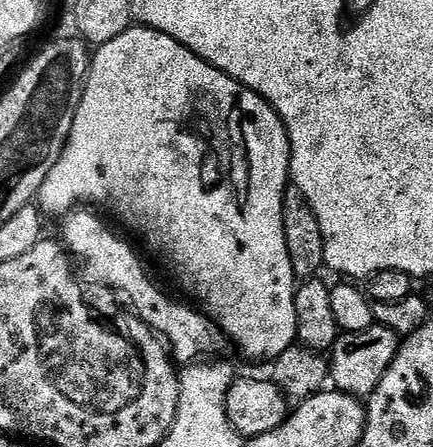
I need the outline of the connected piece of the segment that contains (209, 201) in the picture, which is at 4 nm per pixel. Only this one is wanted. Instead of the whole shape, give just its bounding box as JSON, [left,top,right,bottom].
[39,27,298,363]

